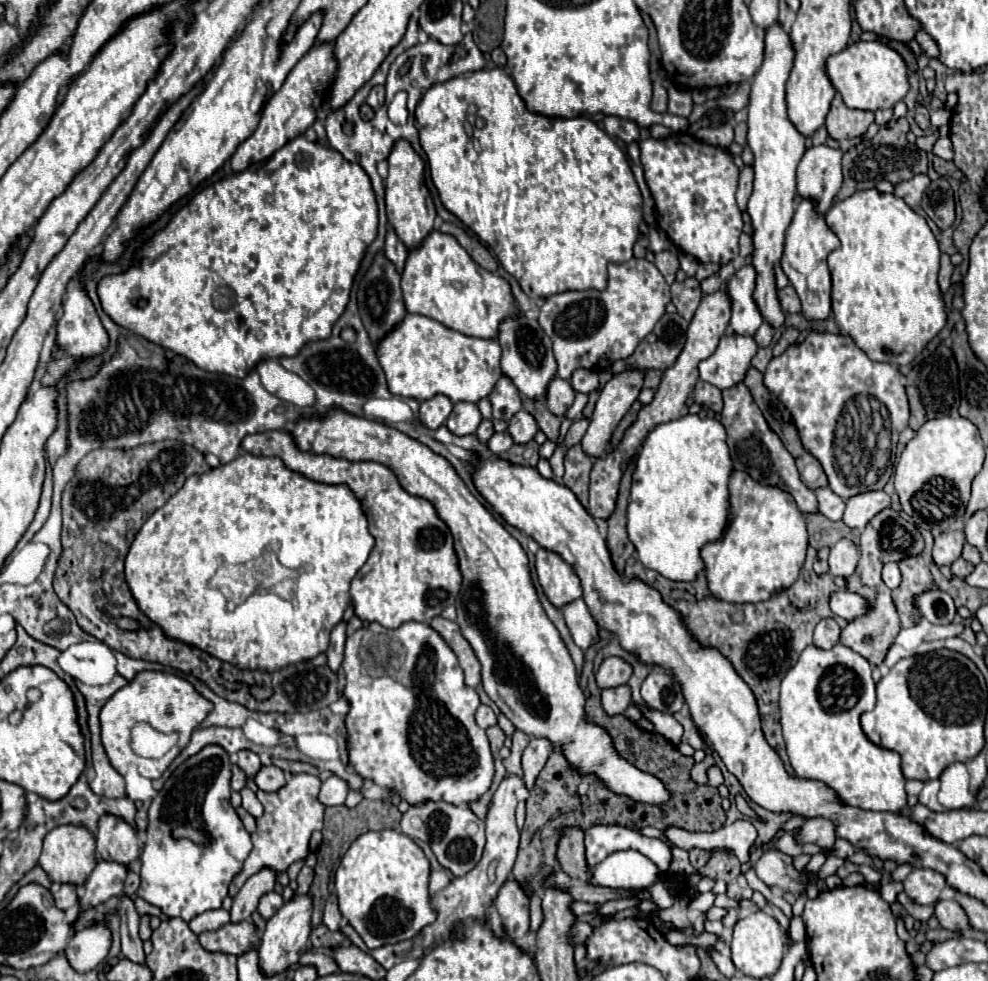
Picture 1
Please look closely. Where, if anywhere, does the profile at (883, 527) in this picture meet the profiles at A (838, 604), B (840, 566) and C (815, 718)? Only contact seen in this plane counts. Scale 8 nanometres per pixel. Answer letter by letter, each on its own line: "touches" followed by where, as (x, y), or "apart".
A: touches (861, 597)
B: touches (856, 565)
C: touches (857, 653)

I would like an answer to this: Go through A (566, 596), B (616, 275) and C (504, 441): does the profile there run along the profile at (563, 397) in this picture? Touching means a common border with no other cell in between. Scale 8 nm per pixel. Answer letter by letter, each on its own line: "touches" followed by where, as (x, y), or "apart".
A: apart
B: touches (562, 378)
C: apart

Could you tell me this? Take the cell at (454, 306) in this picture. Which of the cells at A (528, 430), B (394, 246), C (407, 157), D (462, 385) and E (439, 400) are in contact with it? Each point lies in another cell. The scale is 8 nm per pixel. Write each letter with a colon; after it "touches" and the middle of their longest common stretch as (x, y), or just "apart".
A: apart
B: touches (405, 260)
C: touches (422, 239)
D: touches (450, 327)
E: apart

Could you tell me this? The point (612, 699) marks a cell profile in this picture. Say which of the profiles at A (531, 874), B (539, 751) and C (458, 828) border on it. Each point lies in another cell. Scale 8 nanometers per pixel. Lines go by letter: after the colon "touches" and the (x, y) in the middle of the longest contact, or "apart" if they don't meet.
A: touches (604, 709)
B: apart
C: apart

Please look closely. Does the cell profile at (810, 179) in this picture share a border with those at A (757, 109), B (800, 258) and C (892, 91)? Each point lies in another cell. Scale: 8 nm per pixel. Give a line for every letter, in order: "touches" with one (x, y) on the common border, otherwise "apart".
A: touches (796, 170)
B: touches (816, 204)
C: apart

